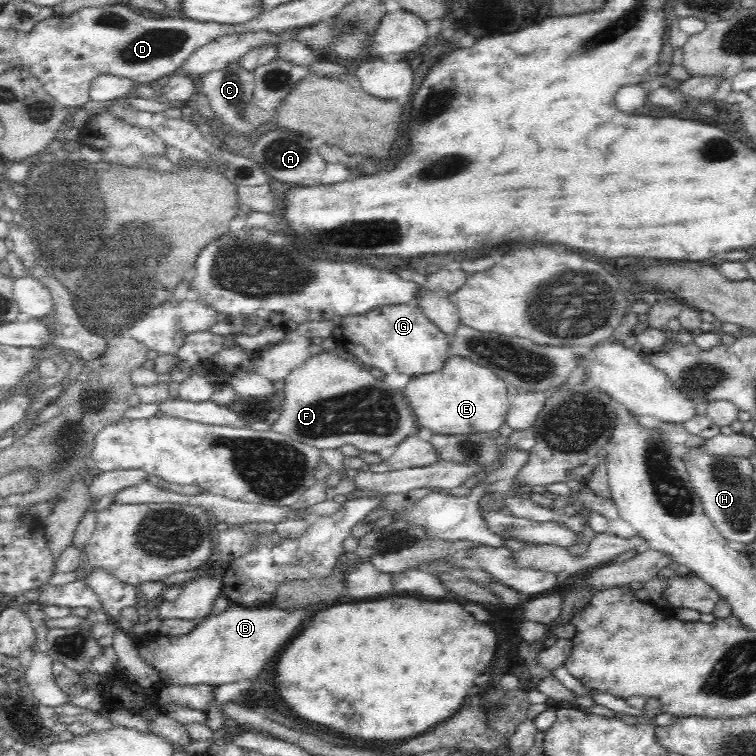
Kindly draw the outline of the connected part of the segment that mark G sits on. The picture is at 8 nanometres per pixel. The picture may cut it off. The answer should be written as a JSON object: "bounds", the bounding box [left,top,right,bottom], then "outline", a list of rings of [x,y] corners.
{"bounds":[331,304,449,377],"outline":[[[396,304],[373,309],[362,315],[347,315],[331,331],[336,342],[346,342],[344,348],[361,360],[366,369],[378,368],[384,374],[408,374],[410,377],[436,372],[444,366],[449,340],[416,304]]]}

